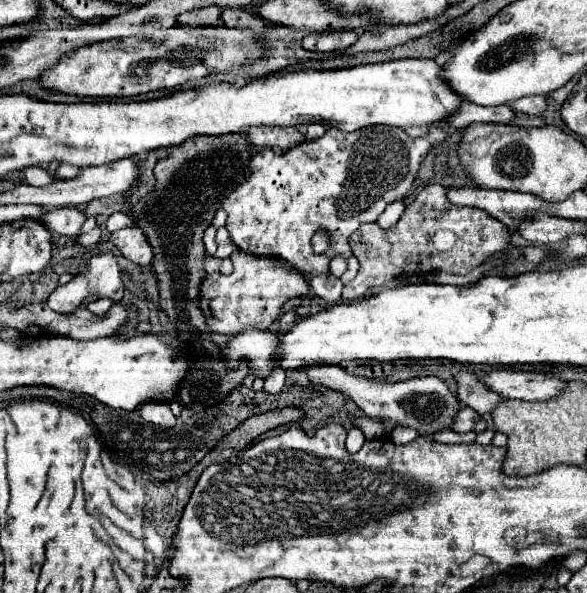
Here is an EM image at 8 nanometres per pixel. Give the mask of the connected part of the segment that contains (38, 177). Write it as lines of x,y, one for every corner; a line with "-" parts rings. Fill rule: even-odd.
28,167
24,171
24,179
26,179
26,183
36,185
36,187
46,187
48,183
54,183
56,181
56,177
50,175
44,167

